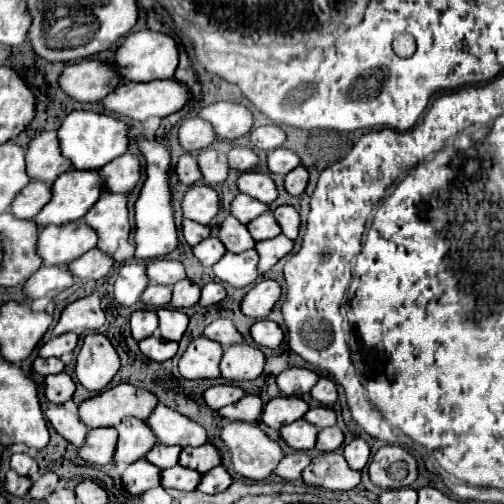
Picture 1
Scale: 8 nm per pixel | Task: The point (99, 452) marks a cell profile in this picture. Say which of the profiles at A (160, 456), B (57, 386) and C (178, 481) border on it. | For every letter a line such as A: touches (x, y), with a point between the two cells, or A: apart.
A: apart
B: apart
C: apart

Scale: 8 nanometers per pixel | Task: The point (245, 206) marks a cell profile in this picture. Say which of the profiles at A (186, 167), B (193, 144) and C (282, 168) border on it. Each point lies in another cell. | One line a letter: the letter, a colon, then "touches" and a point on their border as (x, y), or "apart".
A: apart
B: apart
C: apart

